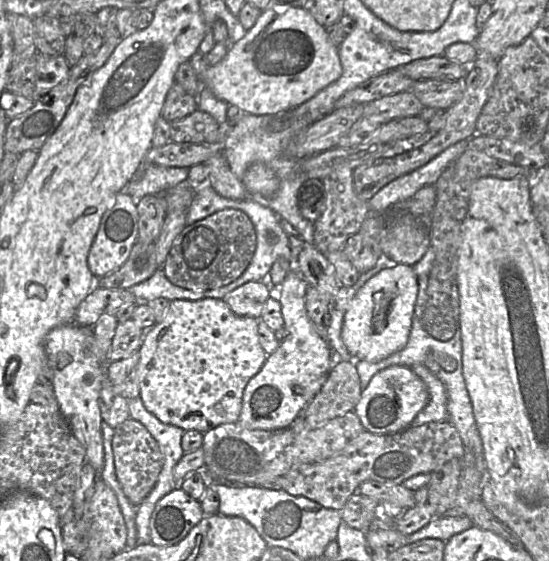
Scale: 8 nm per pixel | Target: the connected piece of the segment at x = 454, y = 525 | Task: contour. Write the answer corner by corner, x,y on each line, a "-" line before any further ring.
436,516
426,526
408,535
408,543
414,543
426,538
440,539
446,542
452,536
472,526
474,526
472,521
467,517

